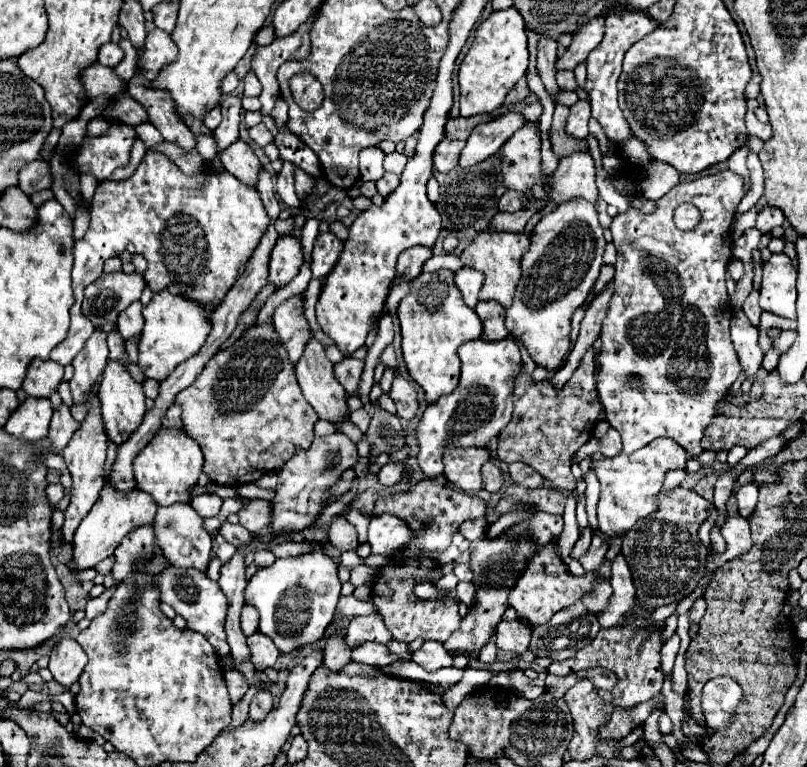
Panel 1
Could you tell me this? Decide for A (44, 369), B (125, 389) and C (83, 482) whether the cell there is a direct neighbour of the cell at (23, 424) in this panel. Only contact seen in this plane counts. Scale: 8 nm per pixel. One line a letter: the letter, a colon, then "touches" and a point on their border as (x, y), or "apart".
A: touches (38, 397)
B: apart
C: apart

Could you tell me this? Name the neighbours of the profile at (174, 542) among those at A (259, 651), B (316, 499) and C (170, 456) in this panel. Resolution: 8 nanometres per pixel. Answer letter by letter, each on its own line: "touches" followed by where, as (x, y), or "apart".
A: apart
B: apart
C: touches (174, 502)

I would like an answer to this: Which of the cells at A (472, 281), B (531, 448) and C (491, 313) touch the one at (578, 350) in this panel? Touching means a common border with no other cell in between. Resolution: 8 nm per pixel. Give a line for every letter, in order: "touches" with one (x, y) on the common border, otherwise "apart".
A: apart
B: touches (572, 372)
C: apart

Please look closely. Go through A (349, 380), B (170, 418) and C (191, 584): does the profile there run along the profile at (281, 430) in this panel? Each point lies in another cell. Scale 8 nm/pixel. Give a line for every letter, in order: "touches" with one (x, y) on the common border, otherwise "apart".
A: apart
B: touches (181, 412)
C: apart

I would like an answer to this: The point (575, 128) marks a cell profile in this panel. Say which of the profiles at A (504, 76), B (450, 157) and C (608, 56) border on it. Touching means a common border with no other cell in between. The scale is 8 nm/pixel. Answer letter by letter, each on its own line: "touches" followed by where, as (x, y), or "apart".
A: apart
B: apart
C: touches (590, 108)

